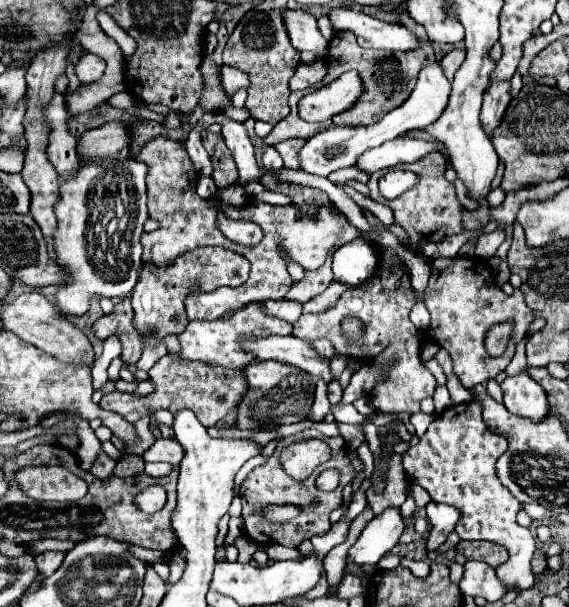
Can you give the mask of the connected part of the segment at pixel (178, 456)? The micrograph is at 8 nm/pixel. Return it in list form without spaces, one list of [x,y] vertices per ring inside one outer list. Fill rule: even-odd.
[[[158,439],[150,451],[144,453],[144,461],[150,463],[150,461],[166,461],[166,463],[172,463],[172,465],[178,465],[184,457],[184,451],[182,451],[182,445],[178,441],[172,441],[172,439]]]

